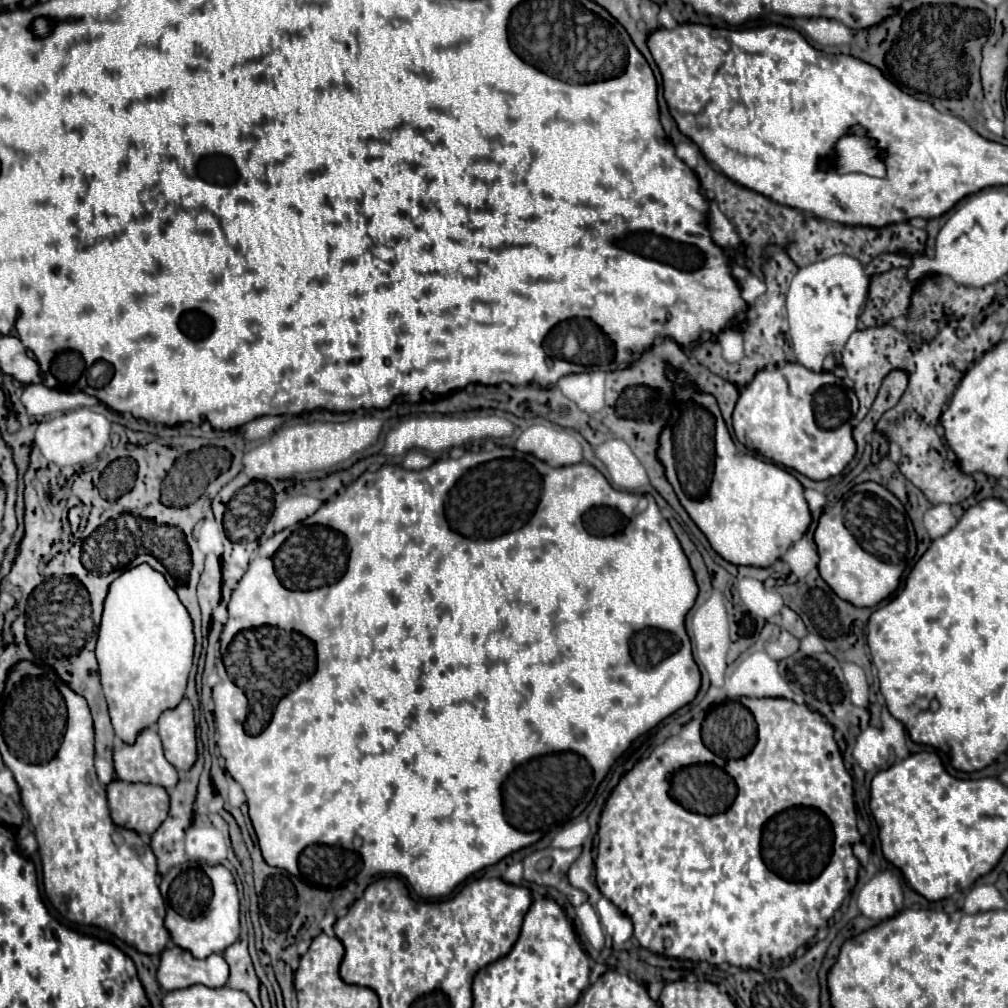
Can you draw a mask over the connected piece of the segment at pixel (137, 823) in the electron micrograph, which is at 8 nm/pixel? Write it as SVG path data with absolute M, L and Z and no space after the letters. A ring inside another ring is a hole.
M113 781L107 787L107 799L109 809L115 825L131 829L139 835L153 835L159 825L165 821L169 813L169 795L159 785L147 785L147 783L125 783L125 781Z

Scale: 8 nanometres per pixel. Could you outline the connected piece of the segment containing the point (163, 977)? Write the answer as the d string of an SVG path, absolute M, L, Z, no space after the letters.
M169 945L161 953L157 979L165 991L185 989L197 983L207 987L223 987L229 979L229 965L219 953L213 953L207 959L197 959L189 951Z

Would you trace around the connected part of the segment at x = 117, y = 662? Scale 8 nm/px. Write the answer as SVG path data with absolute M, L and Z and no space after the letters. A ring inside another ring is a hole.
M139 565L139 567L131 567L127 571L123 571L123 575L119 579L115 579L109 587L109 595L105 599L105 609L103 609L103 619L99 625L99 633L97 633L97 661L99 661L99 675L101 675L101 685L105 691L105 699L109 703L109 715L111 715L111 723L115 729L115 735L123 741L123 743L135 743L137 735L147 729L147 727L155 727L157 719L163 711L167 709L175 709L179 705L179 701L185 697L185 685L187 685L187 677L189 677L189 669L191 669L191 661L193 661L193 645L195 645L195 637L193 637L193 625L191 625L191 617L185 609L185 605L179 601L175 589L165 581L165 577L157 571L153 571L149 565Z

